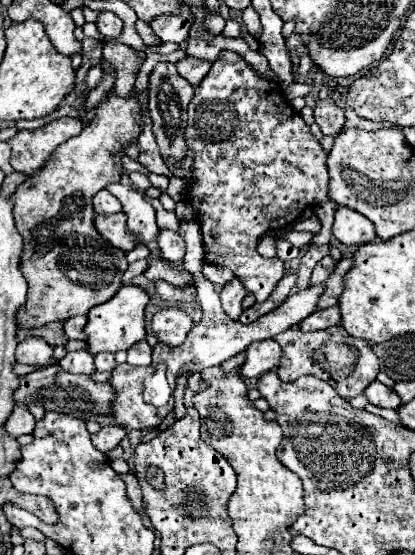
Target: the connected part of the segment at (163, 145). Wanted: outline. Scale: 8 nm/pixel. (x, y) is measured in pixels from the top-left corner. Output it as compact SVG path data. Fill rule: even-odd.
M158 62L154 66L154 70L150 72L150 116L154 122L154 136L156 142L160 146L160 154L162 158L170 160L170 162L178 162L184 158L186 154L186 144L184 144L184 128L186 128L186 120L188 120L188 104L194 96L194 88L176 72L176 64L172 62Z

